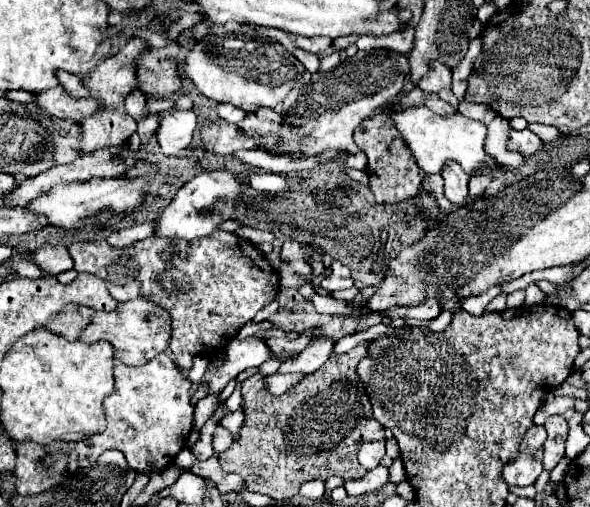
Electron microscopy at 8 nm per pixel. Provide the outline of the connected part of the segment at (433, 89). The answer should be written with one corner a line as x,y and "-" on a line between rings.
432,63
434,71
430,71
424,81
420,81
420,89
428,95
436,95
442,89
452,87
452,71
448,67
440,67
440,63

